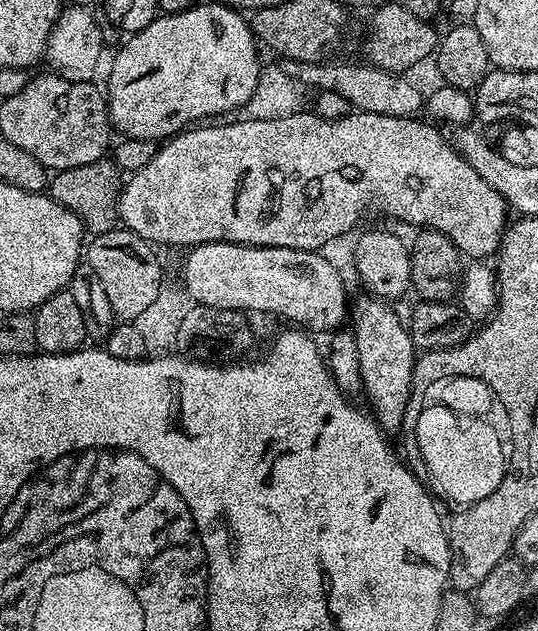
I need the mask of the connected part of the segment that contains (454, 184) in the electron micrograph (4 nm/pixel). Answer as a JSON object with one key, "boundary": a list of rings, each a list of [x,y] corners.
{"boundary":[[[355,110],[353,113],[344,116],[342,119],[336,119],[333,117],[322,119],[320,116],[313,113],[303,113],[300,115],[293,115],[292,117],[280,117],[279,119],[251,119],[249,117],[242,117],[242,120],[240,120],[239,123],[218,121],[213,125],[194,125],[187,130],[179,131],[177,135],[165,140],[165,142],[155,150],[153,157],[148,161],[148,165],[144,165],[144,169],[133,172],[133,174],[125,180],[122,188],[122,195],[118,199],[118,217],[124,224],[125,230],[135,231],[140,238],[146,240],[146,242],[151,245],[159,245],[158,243],[163,243],[166,247],[182,247],[181,249],[189,249],[200,243],[239,243],[240,245],[248,245],[249,247],[283,247],[284,249],[300,249],[301,251],[321,252],[323,250],[322,246],[324,246],[325,243],[330,243],[333,239],[338,239],[341,235],[348,234],[349,231],[361,221],[362,215],[368,214],[369,211],[379,211],[382,215],[391,215],[394,219],[403,219],[406,223],[415,223],[415,228],[429,229],[444,233],[444,237],[451,239],[452,242],[458,246],[458,250],[463,256],[470,255],[466,257],[469,257],[474,261],[485,260],[487,257],[493,256],[502,245],[502,232],[505,231],[508,226],[508,218],[506,219],[506,213],[508,214],[507,203],[500,193],[490,188],[488,182],[484,181],[484,178],[480,177],[480,174],[476,173],[475,169],[472,169],[472,165],[470,165],[468,161],[466,161],[456,150],[456,148],[454,148],[451,140],[447,138],[445,134],[442,136],[441,133],[434,128],[437,126],[435,126],[433,122],[425,121],[426,123],[421,123],[420,120],[421,118],[418,117],[401,119],[400,117],[388,117],[387,115],[372,113],[371,111]]]}

